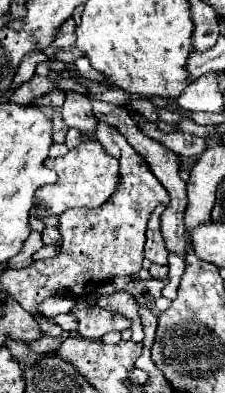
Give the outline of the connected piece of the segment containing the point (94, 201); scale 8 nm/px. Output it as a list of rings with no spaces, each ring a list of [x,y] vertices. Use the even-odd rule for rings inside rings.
[[[83,140],[77,148],[59,158],[59,178],[51,186],[39,188],[39,218],[59,216],[61,212],[77,206],[97,208],[119,186],[119,160],[107,154],[97,140]]]

